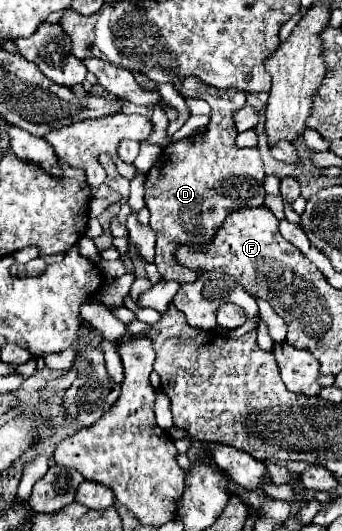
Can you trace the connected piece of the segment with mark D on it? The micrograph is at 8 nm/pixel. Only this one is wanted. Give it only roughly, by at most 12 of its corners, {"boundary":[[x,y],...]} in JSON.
{"boundary":[[186,78],[204,134],[146,174],[164,280],[194,282],[180,246],[208,246],[232,210],[264,204],[258,148],[238,148],[240,90]]}

